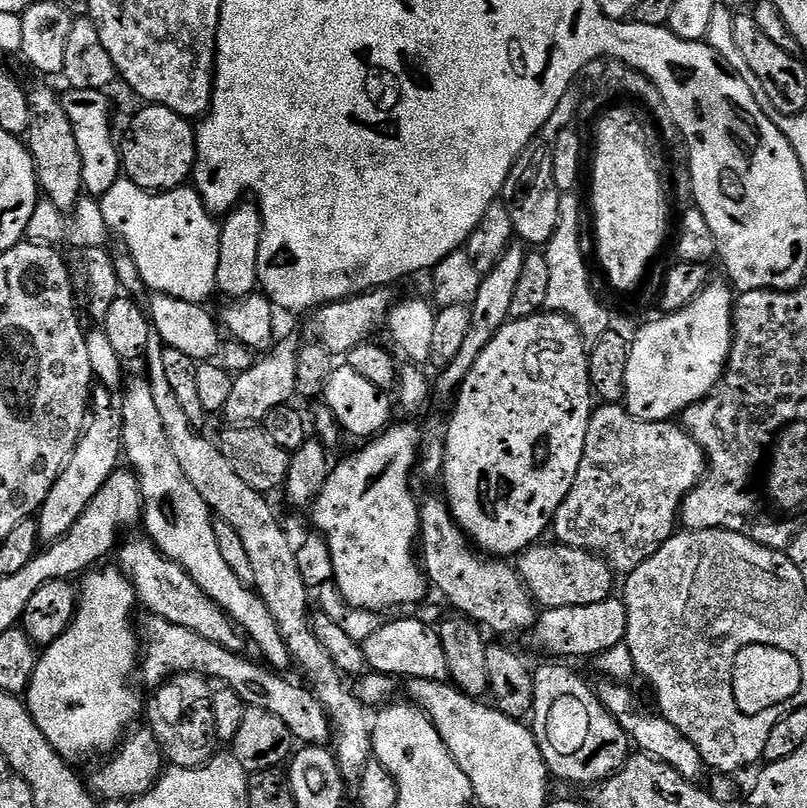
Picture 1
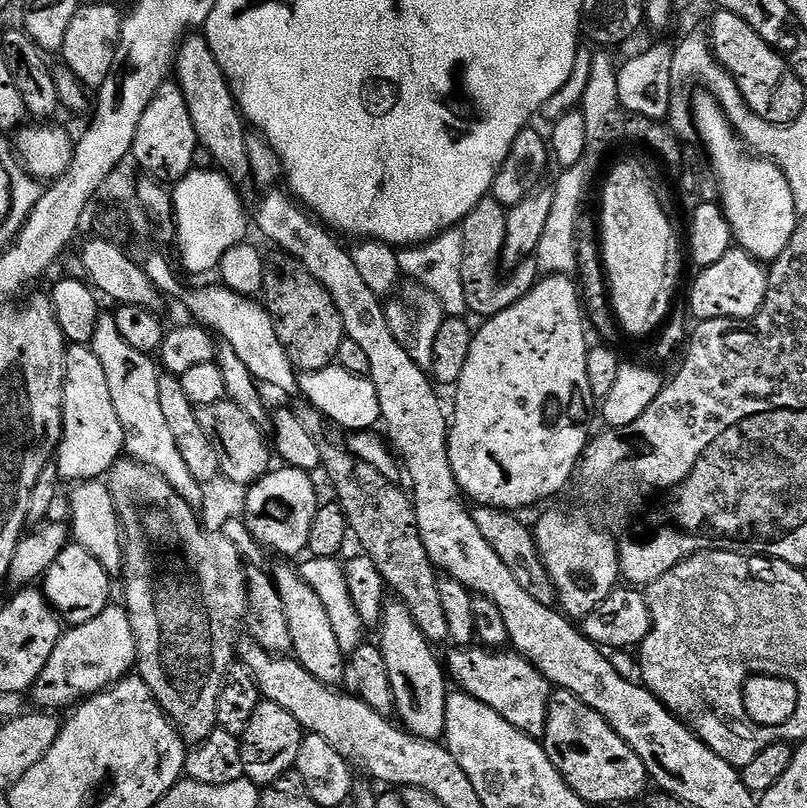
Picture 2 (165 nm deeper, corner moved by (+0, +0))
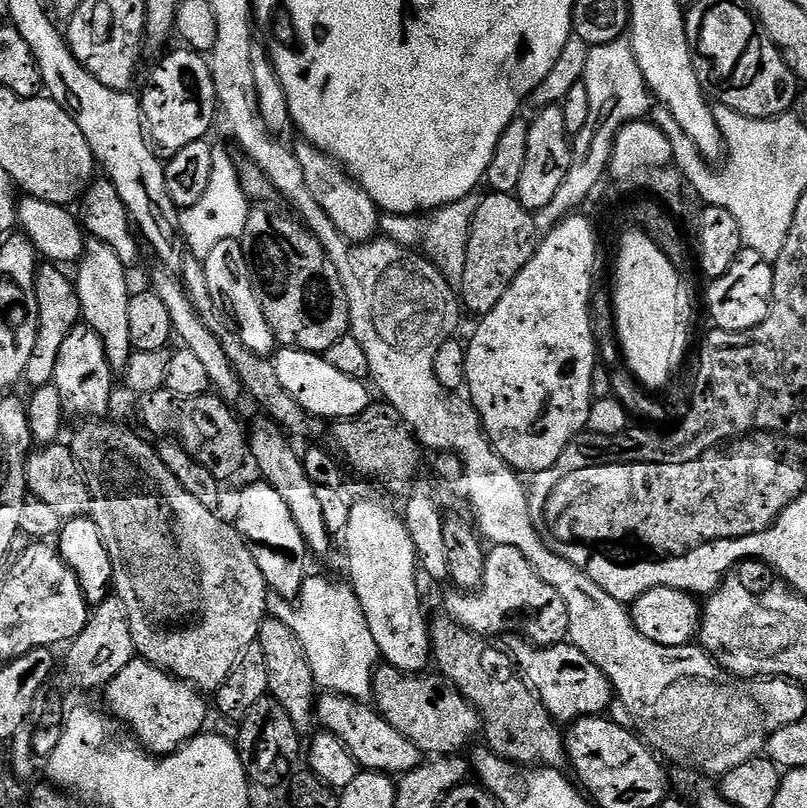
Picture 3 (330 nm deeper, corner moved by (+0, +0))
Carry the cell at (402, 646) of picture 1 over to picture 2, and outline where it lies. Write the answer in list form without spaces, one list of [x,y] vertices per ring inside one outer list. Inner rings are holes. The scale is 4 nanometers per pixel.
[[[452,646],[449,649],[448,660],[446,656],[446,672],[451,683],[459,691],[466,693],[470,698],[474,698],[486,706],[490,706],[490,710],[502,714],[502,718],[506,718],[506,722],[510,722],[510,726],[522,730],[522,734],[526,734],[535,740],[540,740],[543,737],[548,703],[554,688],[553,685],[549,684],[548,679],[525,656],[520,655],[515,650],[493,650],[488,646]]]

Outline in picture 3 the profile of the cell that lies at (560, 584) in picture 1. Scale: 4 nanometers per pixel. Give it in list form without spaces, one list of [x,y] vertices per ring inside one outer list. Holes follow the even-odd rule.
[[[369,403],[367,410],[352,420],[333,423],[332,440],[340,447],[341,454],[348,459],[348,464],[354,471],[361,472],[364,476],[373,476],[390,491],[404,494],[413,487],[417,479],[415,476],[420,468],[422,445],[392,404],[379,403]]]

